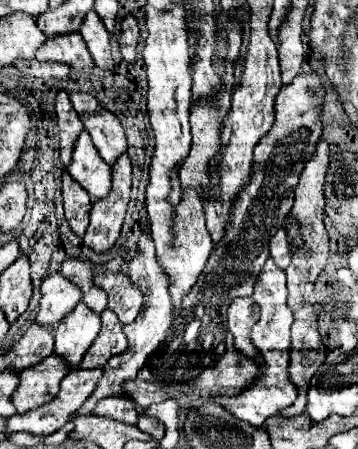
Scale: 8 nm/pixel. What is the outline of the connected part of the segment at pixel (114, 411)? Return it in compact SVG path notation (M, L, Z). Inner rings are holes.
M126 395L100 399L100 401L96 403L96 407L94 407L92 413L96 413L96 415L106 415L106 417L112 417L112 419L116 419L116 421L122 419L122 421L132 423L132 425L136 425L136 421L138 421L138 411L136 411L136 407L134 407L134 401L132 401L130 397L126 397Z

